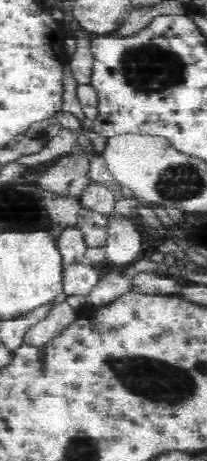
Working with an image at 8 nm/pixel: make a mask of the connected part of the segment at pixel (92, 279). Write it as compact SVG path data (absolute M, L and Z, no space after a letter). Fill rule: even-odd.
M72 262L63 266L63 291L67 295L87 295L101 278L88 262Z

